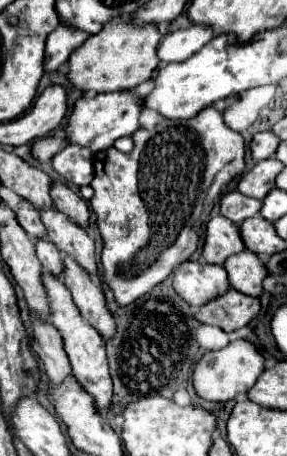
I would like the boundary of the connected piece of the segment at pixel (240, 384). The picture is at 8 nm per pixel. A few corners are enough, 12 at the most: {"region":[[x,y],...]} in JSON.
{"region":[[249,341],[205,353],[193,387],[205,401],[245,395],[265,357]]}

